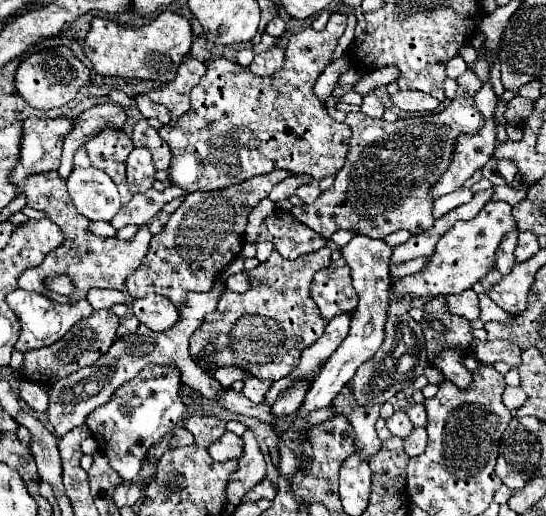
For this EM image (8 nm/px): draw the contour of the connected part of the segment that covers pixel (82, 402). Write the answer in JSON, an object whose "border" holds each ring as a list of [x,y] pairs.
{"border":[[[215,285],[207,293],[189,293],[187,303],[177,307],[179,309],[179,321],[177,321],[177,325],[173,325],[173,329],[167,329],[165,333],[153,333],[149,327],[139,325],[137,333],[133,333],[131,337],[125,337],[121,341],[115,341],[109,347],[109,351],[97,363],[93,363],[93,365],[89,365],[85,369],[79,369],[77,373],[71,373],[69,377],[65,377],[61,381],[55,381],[49,387],[47,417],[49,417],[49,423],[53,425],[57,437],[63,437],[71,429],[83,425],[85,417],[93,409],[105,405],[109,401],[109,397],[125,381],[133,379],[149,363],[155,363],[155,365],[173,363],[173,365],[177,365],[179,371],[181,371],[181,381],[185,385],[189,385],[191,389],[197,389],[203,397],[217,403],[217,395],[223,391],[223,387],[217,387],[217,381],[213,381],[209,377],[209,373],[205,373],[201,367],[195,365],[195,361],[189,355],[189,339],[195,333],[195,329],[199,329],[205,315],[213,313],[213,309],[217,307],[217,301],[219,301],[223,291],[225,291],[225,285]]]}

